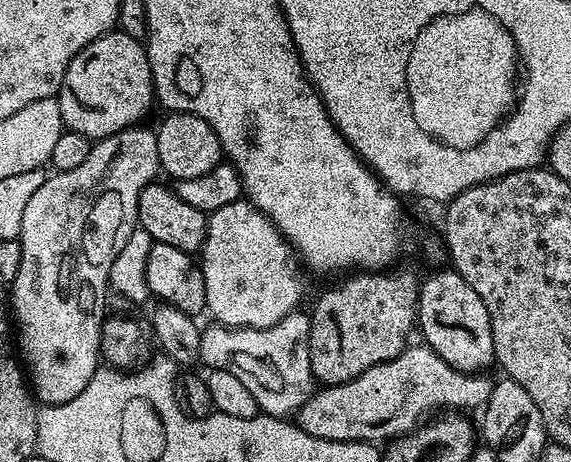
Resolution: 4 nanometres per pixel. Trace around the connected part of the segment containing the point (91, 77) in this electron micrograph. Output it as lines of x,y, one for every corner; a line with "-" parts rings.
113,28
98,36
98,40
86,44
86,48
82,48
82,52
78,52
74,60
70,60
66,76
60,85
58,101
65,127
93,140
108,138
122,132
127,126
143,123
148,109
154,106
152,61
148,58
145,43
141,39
126,36
119,28

